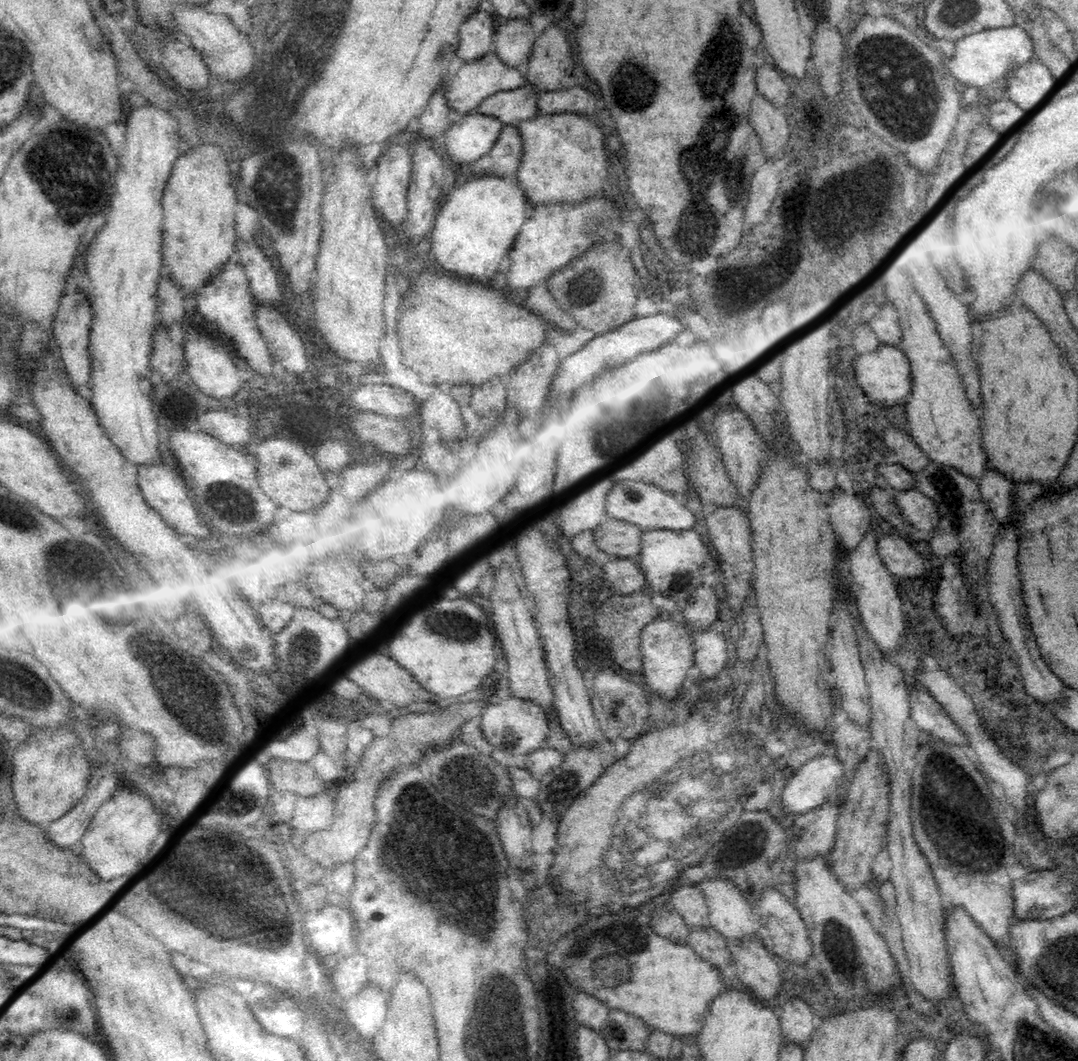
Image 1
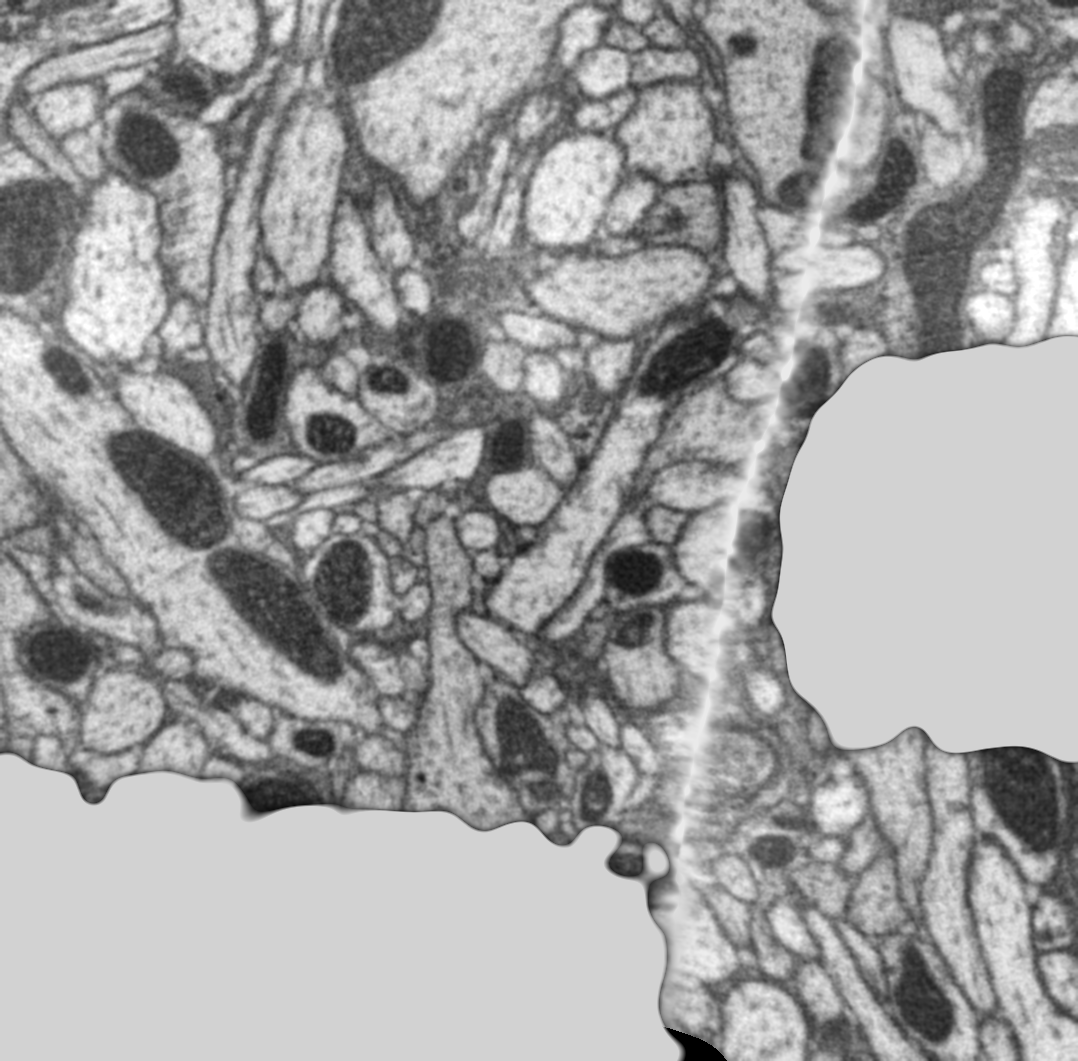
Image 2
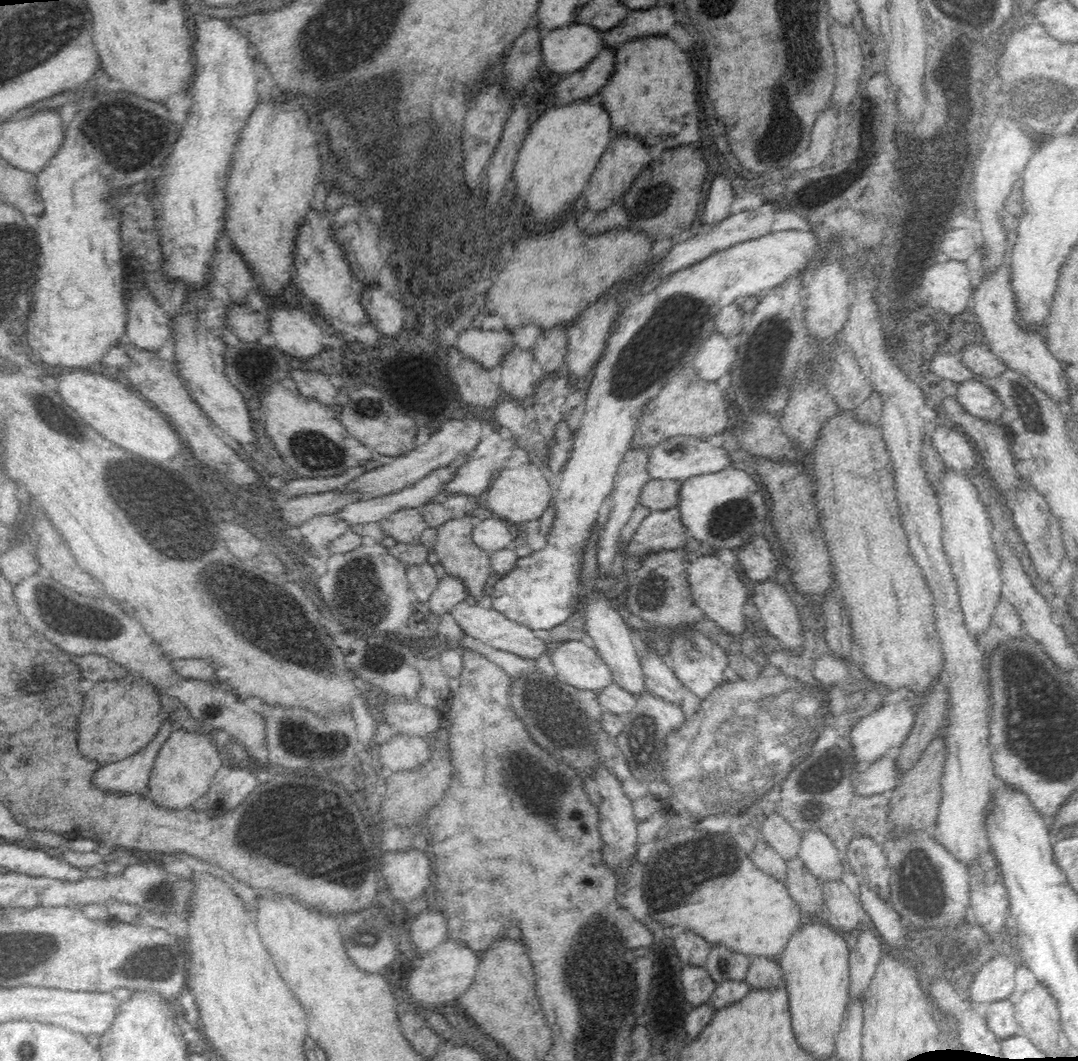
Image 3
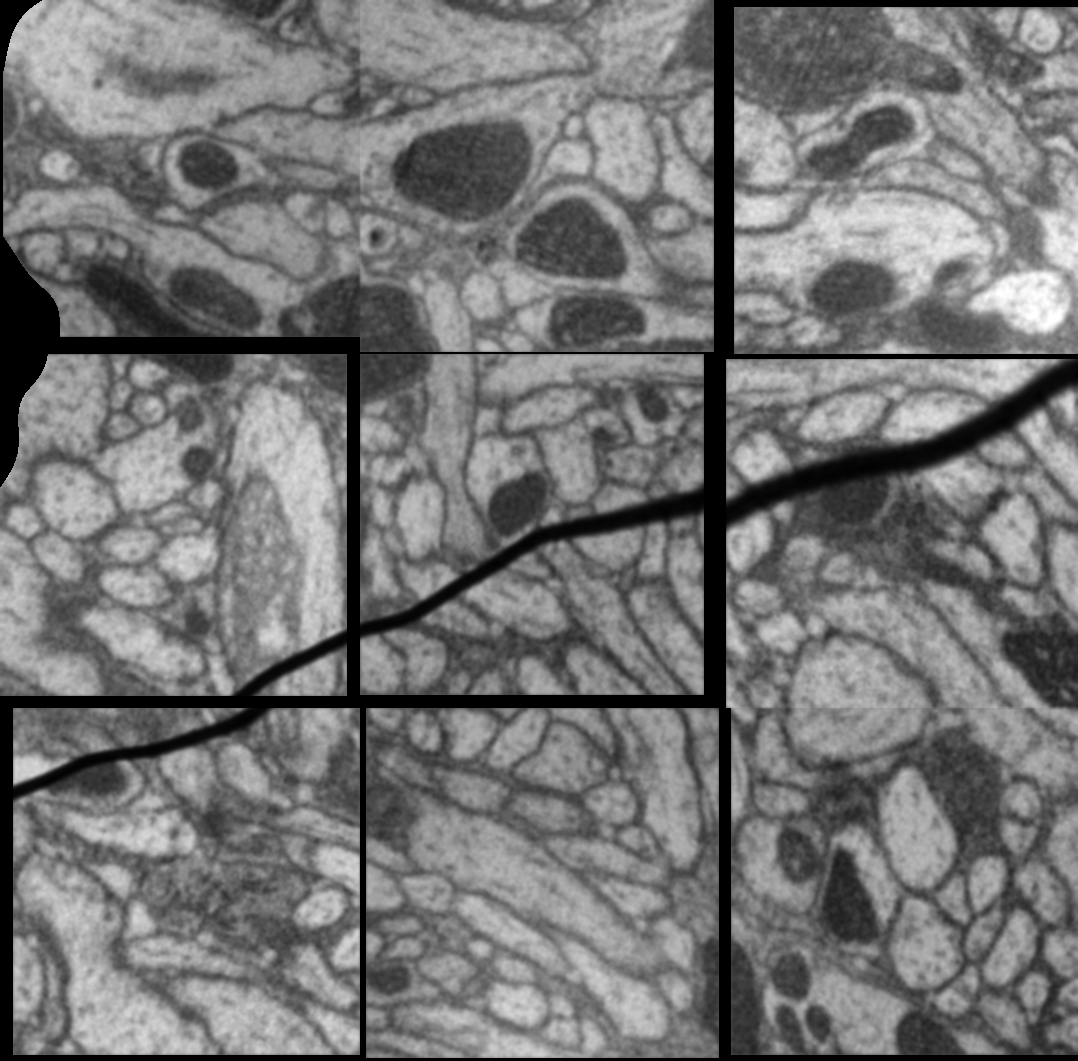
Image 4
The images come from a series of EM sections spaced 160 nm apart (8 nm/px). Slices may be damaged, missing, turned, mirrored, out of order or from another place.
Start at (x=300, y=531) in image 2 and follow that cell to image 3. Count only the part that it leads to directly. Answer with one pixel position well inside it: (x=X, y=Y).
(x=320, y=530)

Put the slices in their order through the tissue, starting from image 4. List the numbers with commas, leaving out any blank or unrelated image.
4, 1, 3, 2

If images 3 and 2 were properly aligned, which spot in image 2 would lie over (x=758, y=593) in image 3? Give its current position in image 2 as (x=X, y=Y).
(x=749, y=623)

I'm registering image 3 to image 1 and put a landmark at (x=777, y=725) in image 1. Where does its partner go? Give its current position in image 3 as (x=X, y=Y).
(x=867, y=654)

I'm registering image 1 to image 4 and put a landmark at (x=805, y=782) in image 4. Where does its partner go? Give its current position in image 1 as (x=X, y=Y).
(x=535, y=310)

